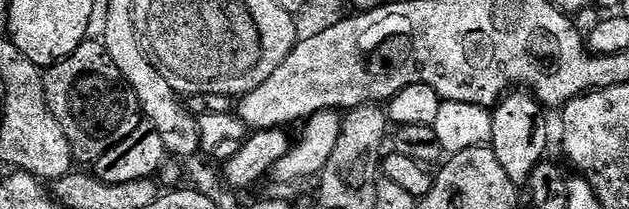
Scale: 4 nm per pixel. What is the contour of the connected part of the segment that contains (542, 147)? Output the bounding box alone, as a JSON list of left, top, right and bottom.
[491,90,549,185]

